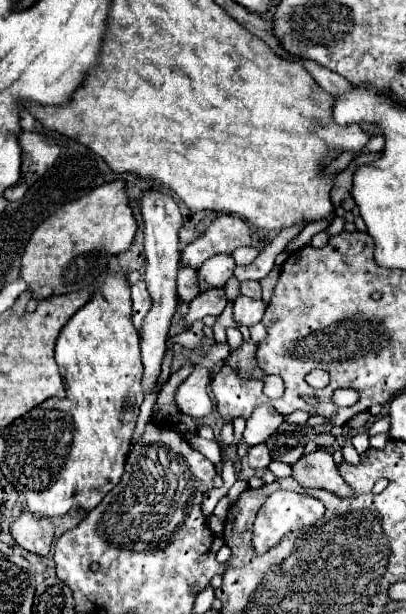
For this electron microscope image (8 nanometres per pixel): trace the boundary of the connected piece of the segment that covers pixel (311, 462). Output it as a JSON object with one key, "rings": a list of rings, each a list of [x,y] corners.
{"rings":[[[315,450],[307,456],[301,456],[293,464],[293,476],[303,488],[325,488],[342,498],[351,497],[353,490],[343,482],[337,464],[327,450]]]}

